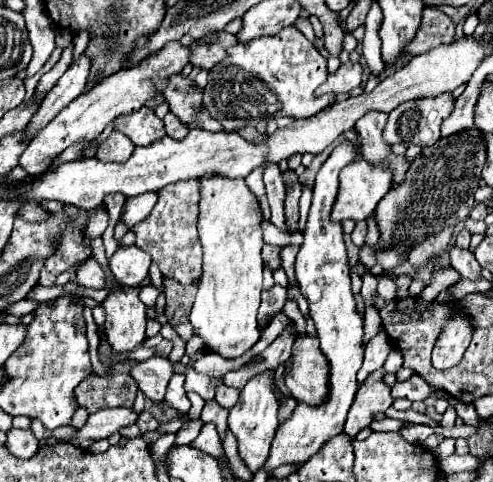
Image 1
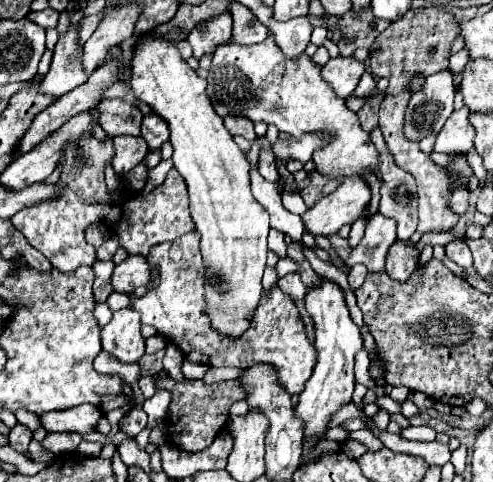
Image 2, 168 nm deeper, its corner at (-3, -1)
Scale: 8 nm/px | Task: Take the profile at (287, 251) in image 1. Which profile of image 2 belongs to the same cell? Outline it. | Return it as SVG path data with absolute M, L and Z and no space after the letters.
M270 230L270 236L268 236L268 248L274 250L280 258L286 256L286 242L284 242L284 234L278 232L278 230Z

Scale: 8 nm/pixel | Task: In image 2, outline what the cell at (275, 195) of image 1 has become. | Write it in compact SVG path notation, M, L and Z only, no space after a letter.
M264 148L264 152L260 152L260 166L258 166L258 172L264 176L264 180L276 184L280 174L276 170L276 162L274 162L274 156L272 156L272 148Z

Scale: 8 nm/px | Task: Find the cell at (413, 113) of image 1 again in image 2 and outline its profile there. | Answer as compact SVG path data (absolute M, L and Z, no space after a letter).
M448 70L428 76L424 80L424 88L414 92L410 98L404 134L410 140L422 140L424 136L438 134L454 110L454 94L452 74Z

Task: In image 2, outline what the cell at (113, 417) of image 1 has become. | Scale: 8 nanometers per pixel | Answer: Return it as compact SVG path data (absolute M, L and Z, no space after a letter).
M52 432L52 434L48 434L44 438L42 448L52 452L54 456L60 456L60 454L74 452L80 442L82 442L80 434L74 434L74 432Z

